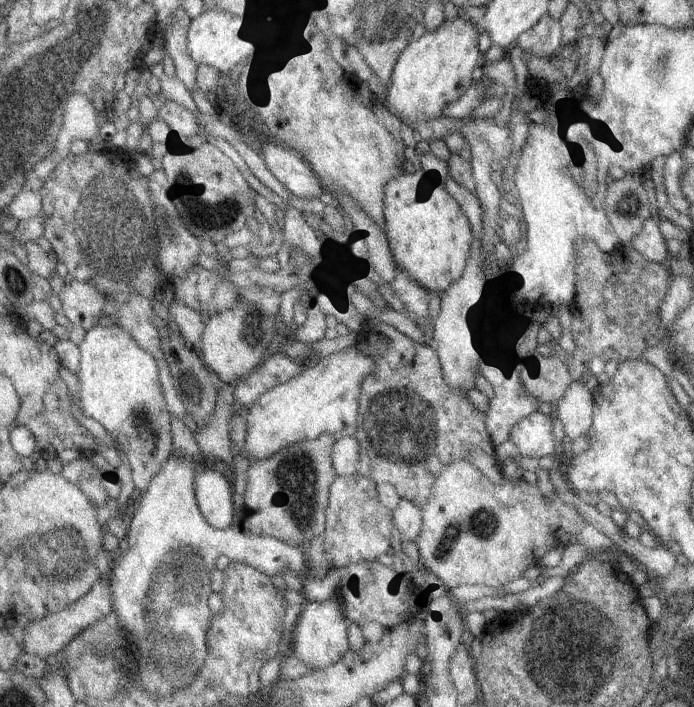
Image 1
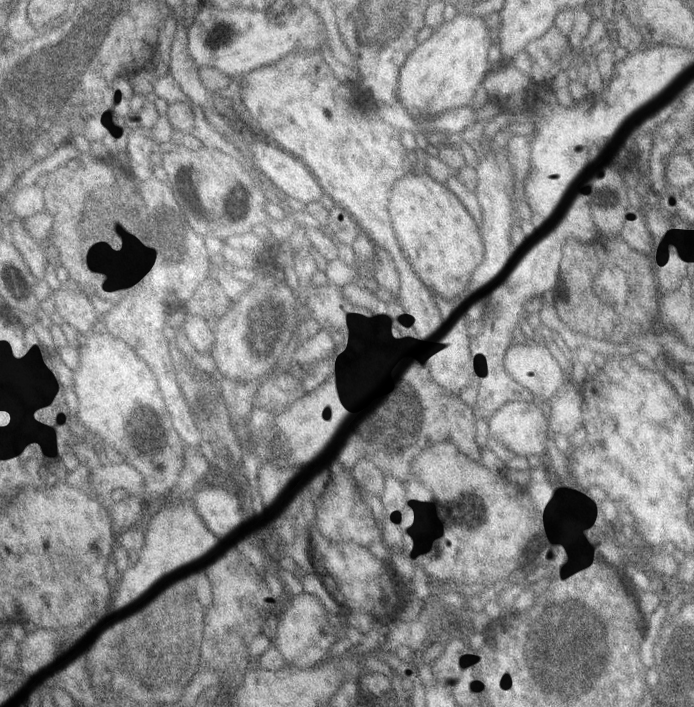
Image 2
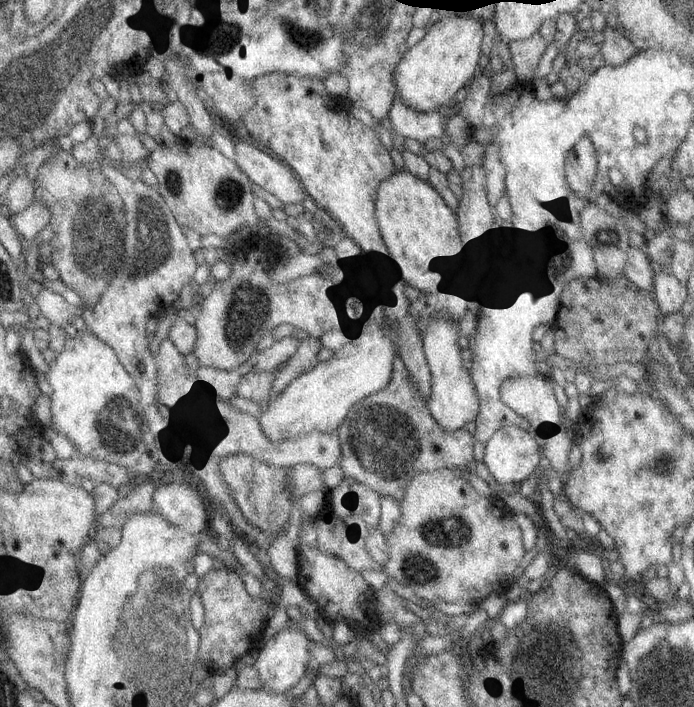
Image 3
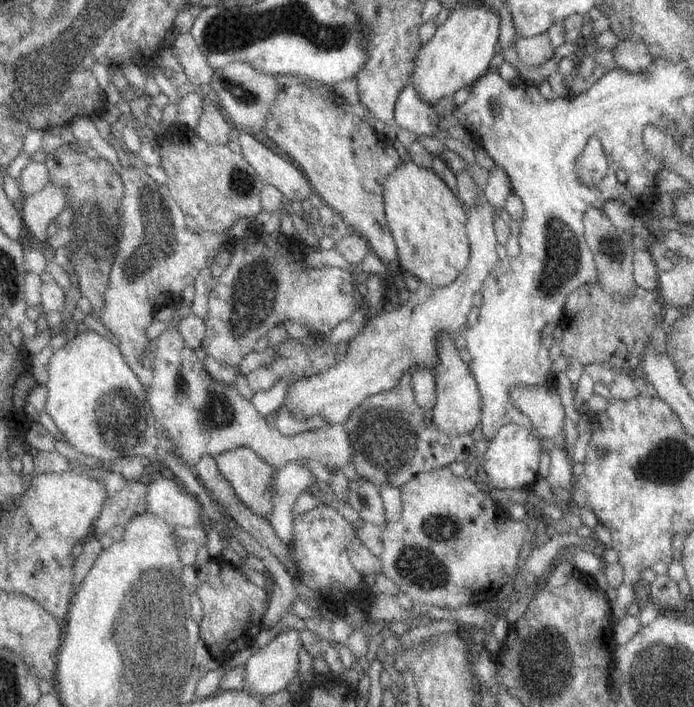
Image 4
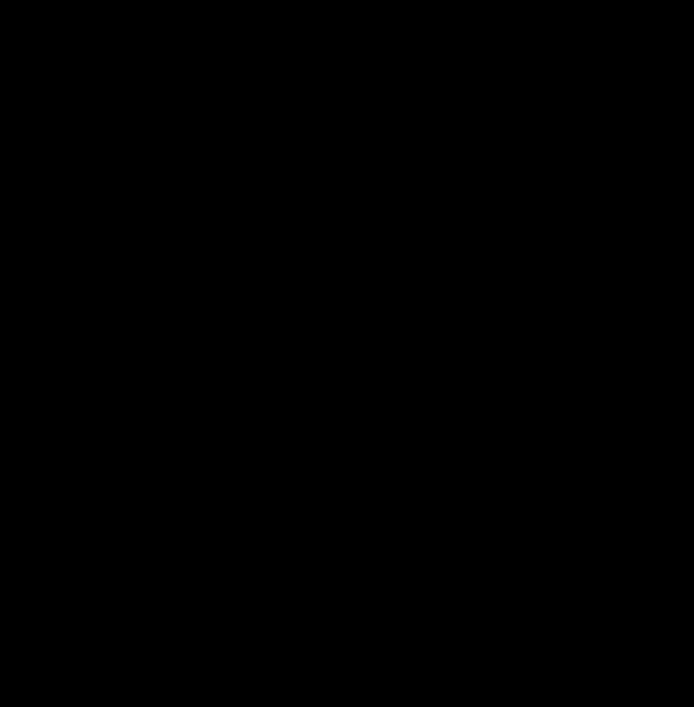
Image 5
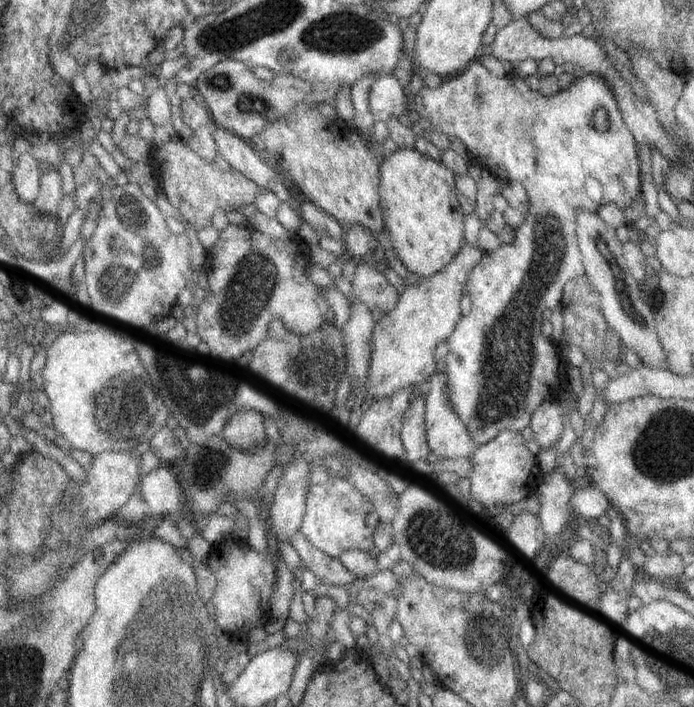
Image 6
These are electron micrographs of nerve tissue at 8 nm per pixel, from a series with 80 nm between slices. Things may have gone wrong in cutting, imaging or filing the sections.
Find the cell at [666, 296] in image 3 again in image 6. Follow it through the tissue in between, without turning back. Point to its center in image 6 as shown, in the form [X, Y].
[680, 252]

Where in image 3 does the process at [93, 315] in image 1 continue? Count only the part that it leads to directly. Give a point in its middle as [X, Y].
[58, 312]

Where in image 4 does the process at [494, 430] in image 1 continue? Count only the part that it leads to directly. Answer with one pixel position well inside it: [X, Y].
[536, 141]

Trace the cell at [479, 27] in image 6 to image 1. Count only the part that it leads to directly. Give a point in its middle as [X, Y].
[435, 70]

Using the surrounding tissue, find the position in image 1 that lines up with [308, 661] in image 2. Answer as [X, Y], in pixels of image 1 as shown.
[315, 669]

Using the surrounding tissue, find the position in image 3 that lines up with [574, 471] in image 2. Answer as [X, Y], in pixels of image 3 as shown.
[565, 494]

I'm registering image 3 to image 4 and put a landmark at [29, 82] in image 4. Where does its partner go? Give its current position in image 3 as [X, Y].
[18, 91]

